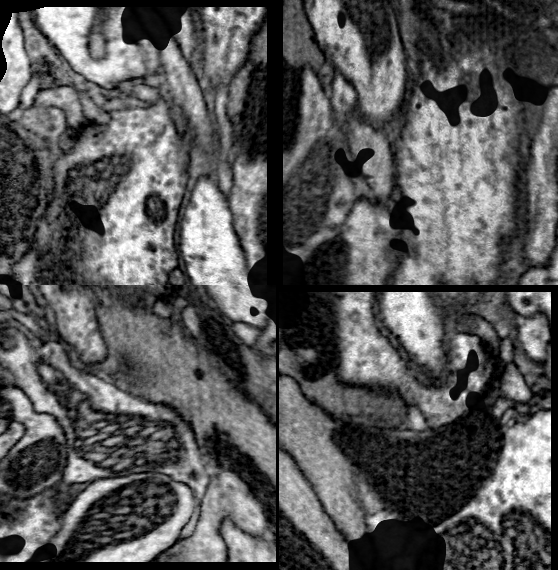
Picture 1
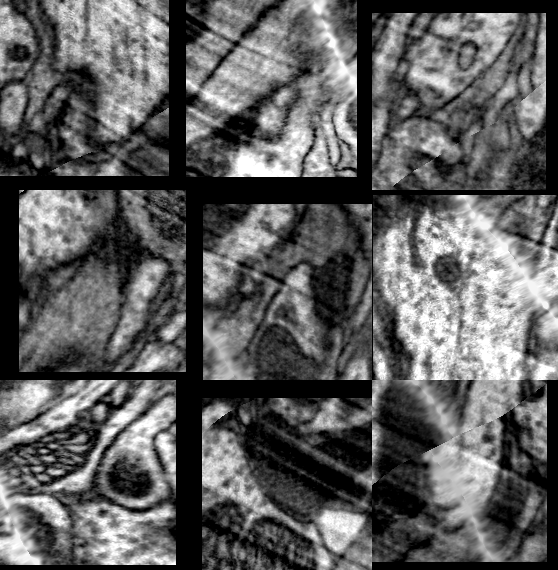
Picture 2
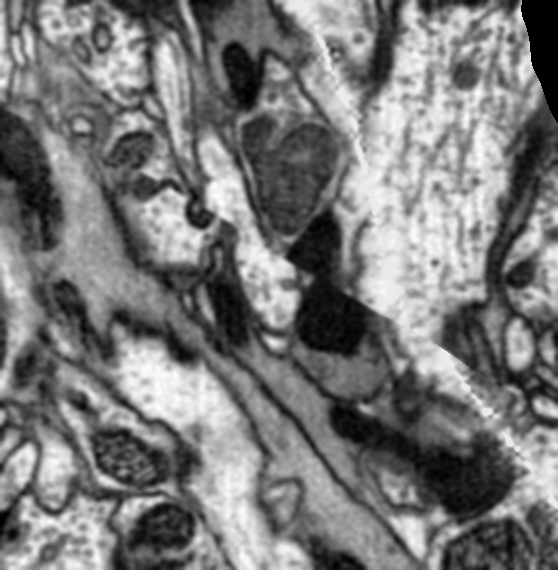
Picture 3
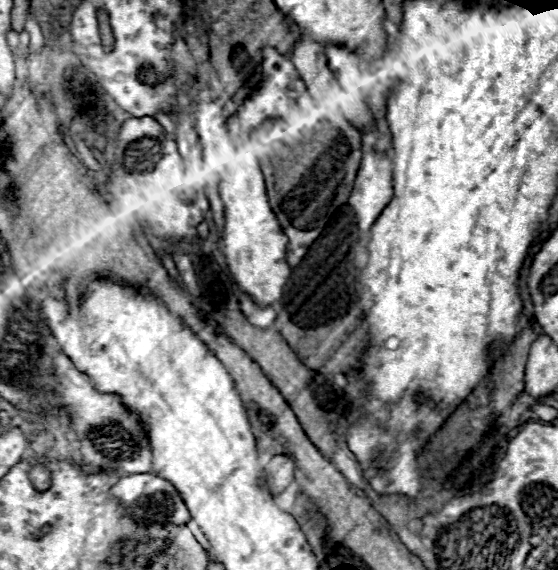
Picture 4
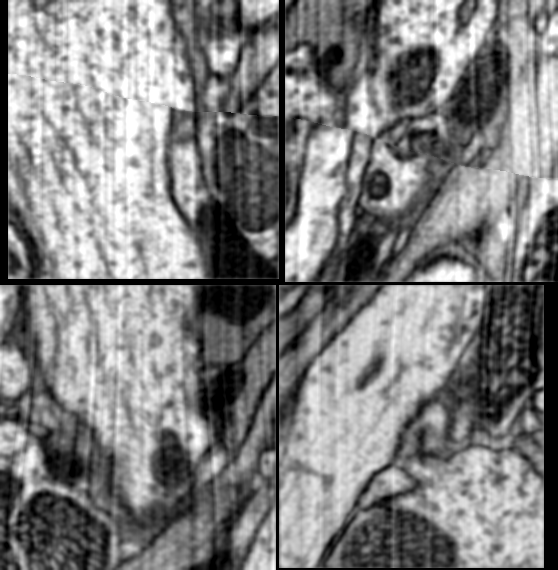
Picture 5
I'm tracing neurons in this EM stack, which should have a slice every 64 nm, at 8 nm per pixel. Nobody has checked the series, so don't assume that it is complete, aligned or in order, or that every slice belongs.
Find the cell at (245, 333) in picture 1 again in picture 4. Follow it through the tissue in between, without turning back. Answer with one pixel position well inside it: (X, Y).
(264, 317)

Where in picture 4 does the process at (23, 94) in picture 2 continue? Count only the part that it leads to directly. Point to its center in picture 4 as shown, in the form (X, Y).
(544, 375)

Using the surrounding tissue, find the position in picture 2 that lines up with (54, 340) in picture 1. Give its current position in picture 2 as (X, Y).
(160, 338)

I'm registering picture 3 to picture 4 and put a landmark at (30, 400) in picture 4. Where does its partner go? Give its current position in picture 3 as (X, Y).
(43, 419)

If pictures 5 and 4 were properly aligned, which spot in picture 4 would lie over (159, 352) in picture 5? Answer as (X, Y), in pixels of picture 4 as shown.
(388, 355)

